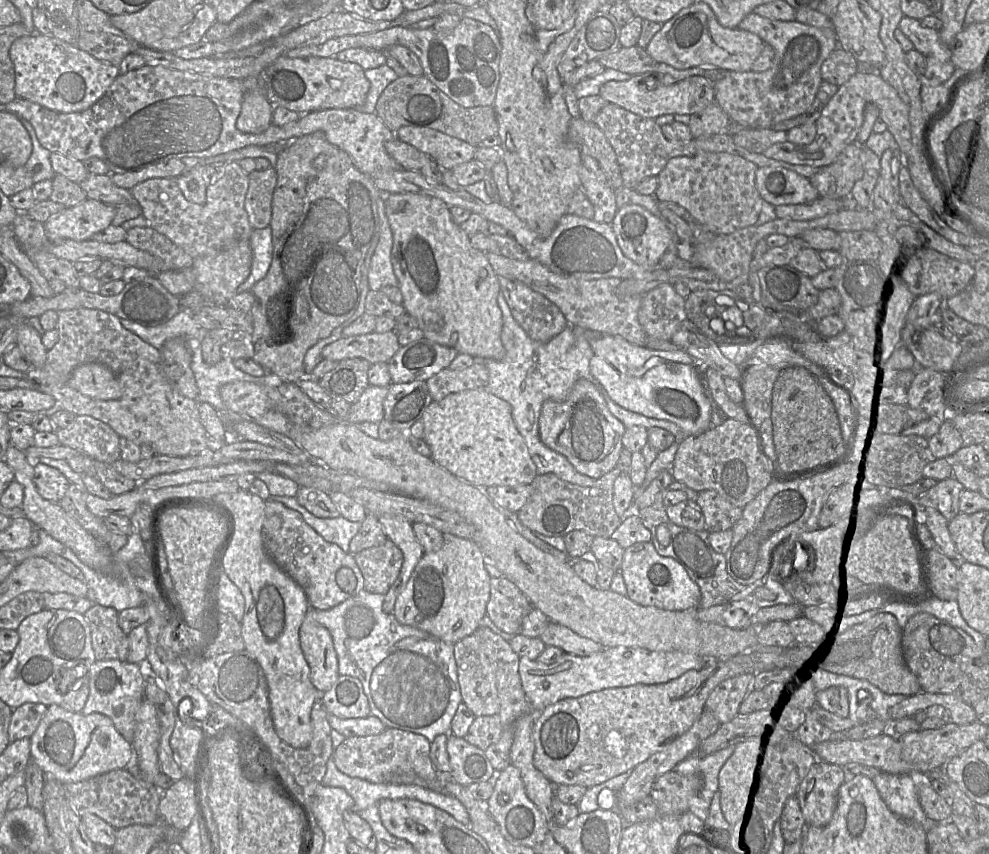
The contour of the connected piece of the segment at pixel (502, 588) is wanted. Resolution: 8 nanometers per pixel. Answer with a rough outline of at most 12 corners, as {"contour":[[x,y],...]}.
{"contour":[[491,578],[486,615],[498,629],[519,634],[532,607],[514,583]]}

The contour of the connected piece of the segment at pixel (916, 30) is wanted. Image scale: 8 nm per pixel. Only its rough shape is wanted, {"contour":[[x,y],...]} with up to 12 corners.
{"contour":[[903,16],[898,28],[925,57],[921,86],[937,86],[955,67],[939,31]]}

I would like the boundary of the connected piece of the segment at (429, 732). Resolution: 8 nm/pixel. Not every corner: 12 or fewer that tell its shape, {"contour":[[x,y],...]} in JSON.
{"contour":[[363,589],[315,619],[386,728],[431,743],[462,702],[454,644]]}

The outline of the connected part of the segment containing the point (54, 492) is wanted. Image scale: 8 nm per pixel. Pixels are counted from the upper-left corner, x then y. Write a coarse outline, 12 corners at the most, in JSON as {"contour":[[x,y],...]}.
{"contour":[[33,468],[38,493],[59,503],[69,480],[58,469]]}

